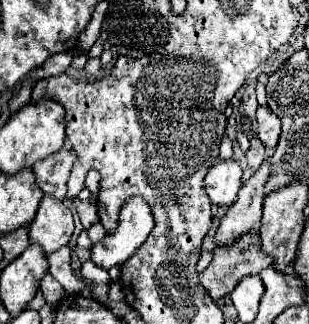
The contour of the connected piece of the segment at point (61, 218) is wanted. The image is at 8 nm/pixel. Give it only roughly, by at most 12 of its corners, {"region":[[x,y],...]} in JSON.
{"region":[[43,196],[29,242],[49,256],[73,236],[71,210]]}

